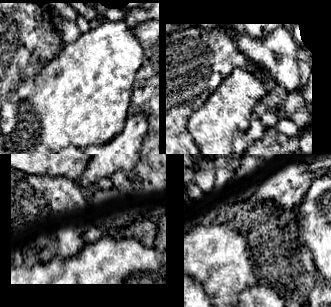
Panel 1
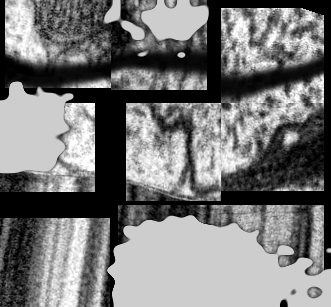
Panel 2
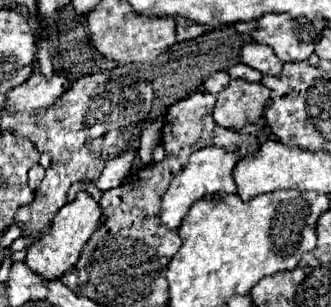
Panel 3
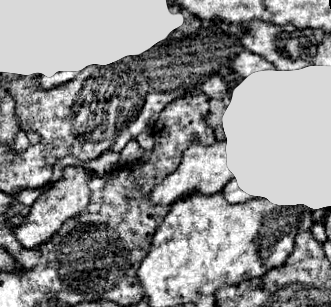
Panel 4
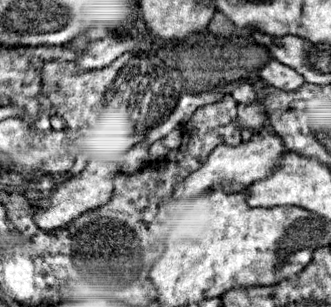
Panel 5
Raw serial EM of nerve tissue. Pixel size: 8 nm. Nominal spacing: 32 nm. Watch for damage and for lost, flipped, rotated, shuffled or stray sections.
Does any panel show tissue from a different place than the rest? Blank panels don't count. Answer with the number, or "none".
2

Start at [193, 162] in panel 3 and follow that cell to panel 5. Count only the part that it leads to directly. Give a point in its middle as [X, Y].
[253, 159]

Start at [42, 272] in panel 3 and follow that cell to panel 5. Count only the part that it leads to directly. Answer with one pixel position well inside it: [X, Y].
[94, 187]

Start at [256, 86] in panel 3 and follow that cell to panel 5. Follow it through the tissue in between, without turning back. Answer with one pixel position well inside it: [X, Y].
[250, 116]

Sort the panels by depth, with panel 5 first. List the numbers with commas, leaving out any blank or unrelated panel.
5, 4, 1, 3

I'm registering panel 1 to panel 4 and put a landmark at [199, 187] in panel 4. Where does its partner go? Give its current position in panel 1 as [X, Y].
[101, 151]

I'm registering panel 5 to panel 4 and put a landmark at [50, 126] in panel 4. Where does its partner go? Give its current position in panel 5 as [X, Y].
[77, 113]

